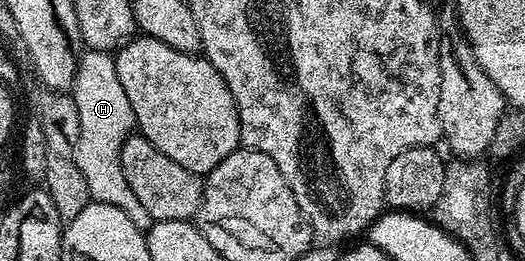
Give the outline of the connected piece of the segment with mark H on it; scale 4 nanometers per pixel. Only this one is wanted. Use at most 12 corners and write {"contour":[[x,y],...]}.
{"contour":[[111,52],[79,54],[76,165],[91,200],[149,228],[120,165],[135,130]]}

